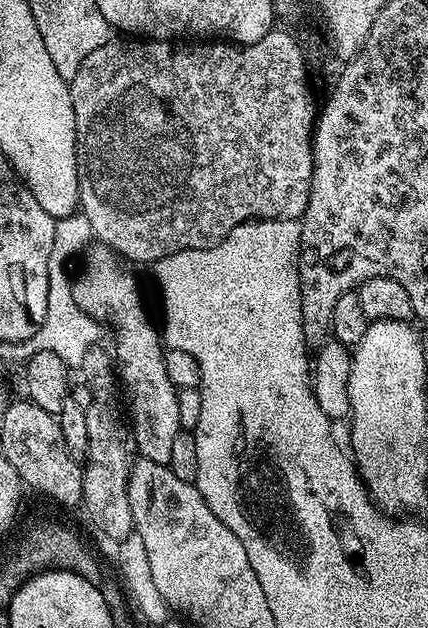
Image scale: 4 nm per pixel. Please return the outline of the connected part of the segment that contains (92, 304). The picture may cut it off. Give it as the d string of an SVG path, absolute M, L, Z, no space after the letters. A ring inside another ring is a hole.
M99 242L86 249L83 260L83 273L74 277L71 285L71 294L75 297L79 307L95 319L109 323L115 327L115 348L113 347L113 359L117 365L117 376L121 381L121 388L127 391L127 400L131 403L129 408L129 424L133 429L133 444L138 455L145 460L152 460L158 464L169 465L169 454L173 451L173 438L180 432L179 426L179 392L177 385L169 378L169 372L165 370L165 345L161 339L158 327L151 325L147 312L143 309L143 300L139 297L139 288L135 280L126 272L124 261L120 259L114 248L108 248L106 244Z

